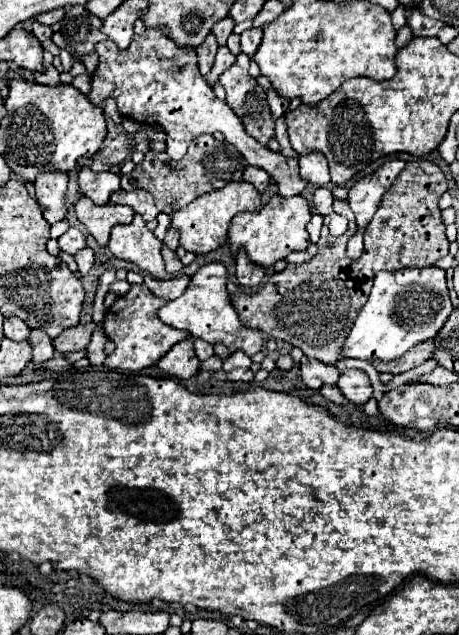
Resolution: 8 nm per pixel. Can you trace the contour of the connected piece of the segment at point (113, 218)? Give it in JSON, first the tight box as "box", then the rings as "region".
{"box":[75,196,135,246],"region":[[[81,196],[79,202],[75,204],[75,212],[77,212],[79,222],[87,228],[87,232],[101,246],[107,246],[113,226],[117,226],[117,224],[131,224],[133,214],[135,214],[127,206],[115,206],[115,204],[97,206],[85,196]]]}

